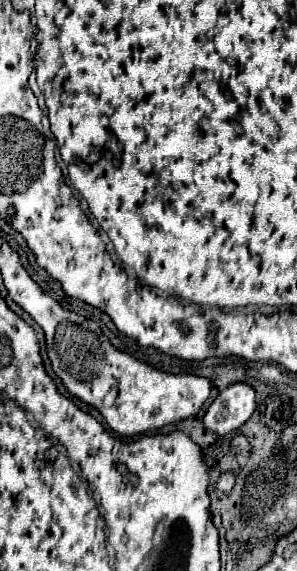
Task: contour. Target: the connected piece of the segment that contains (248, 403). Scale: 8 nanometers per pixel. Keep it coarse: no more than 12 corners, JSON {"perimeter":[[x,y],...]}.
{"perimeter":[[236,382],[216,396],[202,422],[226,436],[252,416],[254,390]]}

